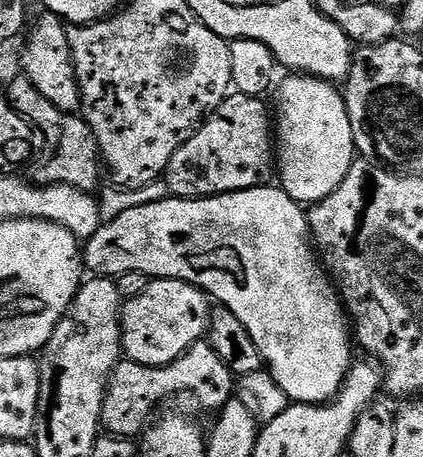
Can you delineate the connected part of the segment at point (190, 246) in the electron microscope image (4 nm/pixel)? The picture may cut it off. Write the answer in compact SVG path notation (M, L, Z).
M263 185L233 191L227 195L213 195L207 199L188 199L185 197L167 197L140 205L136 209L127 209L120 213L120 217L103 222L103 225L92 238L84 243L84 267L87 272L98 277L117 277L124 273L144 273L151 279L179 279L190 283L193 287L199 287L210 296L215 304L227 307L232 313L236 313L236 321L248 329L248 337L256 341L256 349L260 349L262 362L268 368L270 376L284 389L284 393L294 403L320 403L327 404L335 399L346 374L350 372L352 358L350 359L350 343L352 347L352 327L344 314L344 308L340 302L340 296L332 286L332 280L324 270L321 262L316 258L316 248L310 238L310 220L303 204L296 202L288 193L278 185Z

